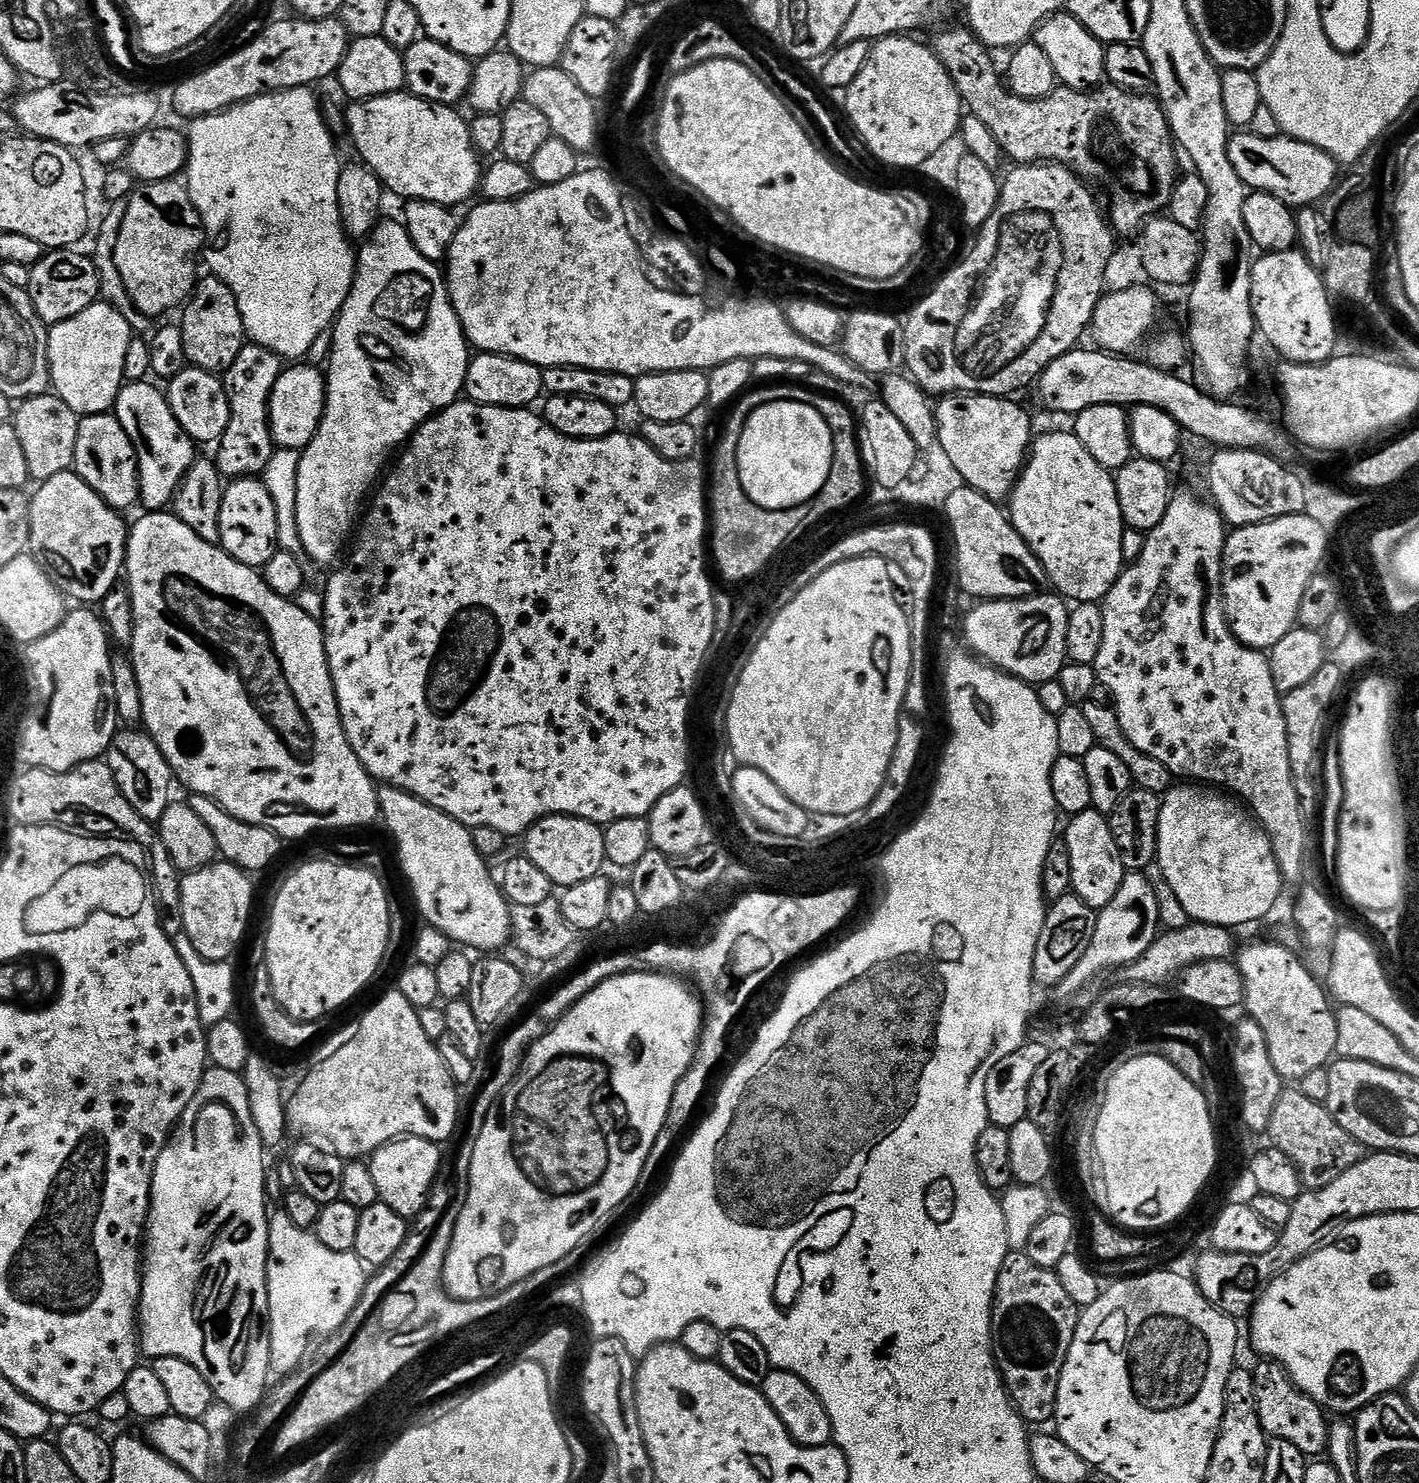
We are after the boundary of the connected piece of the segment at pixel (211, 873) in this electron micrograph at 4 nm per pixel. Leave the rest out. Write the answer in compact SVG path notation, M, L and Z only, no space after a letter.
M213 862L180 878L182 894L183 935L194 942L194 950L207 960L233 959L236 947L248 932L248 919L252 916L252 880L237 864Z

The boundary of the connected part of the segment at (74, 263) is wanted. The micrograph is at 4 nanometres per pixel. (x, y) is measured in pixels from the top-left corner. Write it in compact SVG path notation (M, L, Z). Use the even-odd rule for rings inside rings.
M80 250L45 251L44 257L30 269L30 282L26 291L38 318L45 326L66 322L66 318L82 314L82 310L97 303L100 296L100 276L96 273L95 263L76 251Z

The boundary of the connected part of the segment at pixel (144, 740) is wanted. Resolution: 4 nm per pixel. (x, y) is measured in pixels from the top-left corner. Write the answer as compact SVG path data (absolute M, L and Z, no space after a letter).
M144 730L117 731L106 753L106 763L110 766L114 782L118 782L118 790L122 790L126 802L130 802L130 806L134 806L134 810L138 810L142 818L158 822L173 799L174 777L171 766L166 762L154 738Z

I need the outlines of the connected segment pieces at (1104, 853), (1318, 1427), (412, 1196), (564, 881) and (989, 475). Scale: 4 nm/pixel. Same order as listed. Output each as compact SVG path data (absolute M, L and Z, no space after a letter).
M1089 810L1071 817L1067 823L1068 829L1062 832L1062 842L1070 850L1072 892L1082 902L1086 902L1086 906L1097 910L1104 908L1112 901L1114 894L1118 894L1118 886L1122 886L1125 874L1122 854L1118 850L1118 842L1114 842L1108 816Z
M1261 1359L1257 1368L1251 1369L1254 1378L1254 1402L1258 1406L1258 1418L1262 1422L1265 1436L1290 1442L1290 1446L1302 1450L1306 1458L1320 1458L1328 1451L1329 1417L1314 1398L1307 1396L1290 1378L1281 1364Z
M404 1136L400 1140L392 1140L386 1146L382 1146L370 1157L370 1174L374 1174L374 1183L378 1186L380 1203L390 1206L394 1214L402 1214L405 1218L415 1218L424 1211L428 1205L428 1195L432 1193L432 1183L442 1171L440 1164L441 1145L435 1140L418 1138L417 1136Z
M547 816L536 824L531 824L522 837L523 855L544 871L546 878L557 889L563 890L578 882L586 882L586 878L601 875L606 861L606 842L604 828L601 825L583 820L577 816Z
M953 394L935 405L939 451L944 451L945 458L967 487L997 502L1011 497L1034 439L1027 410L1019 408L1014 401L1003 396Z

